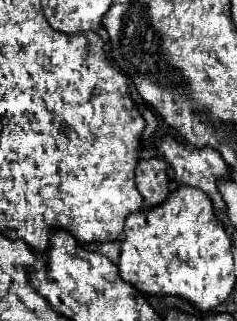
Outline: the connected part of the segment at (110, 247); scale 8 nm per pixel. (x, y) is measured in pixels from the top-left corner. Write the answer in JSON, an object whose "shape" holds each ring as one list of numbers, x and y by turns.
{"shape":[[104,242,104,244,92,244,92,250,104,254,106,258,110,258,112,262,118,262,118,254,120,254,120,242]]}

